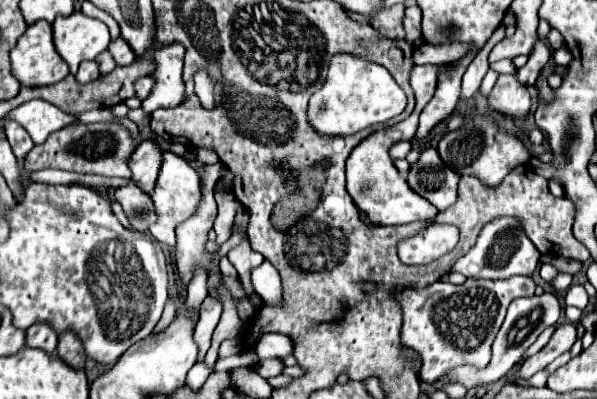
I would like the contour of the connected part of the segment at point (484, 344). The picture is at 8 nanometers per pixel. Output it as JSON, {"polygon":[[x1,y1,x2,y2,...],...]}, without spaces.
{"polygon":[[511,277,503,281,491,281,491,279,467,279,463,285,453,285,449,281,435,281,433,285,427,285,427,289,403,289,399,293,399,305,403,305,403,329,401,329,401,341,407,347,413,347,421,353,423,367,421,367,421,379,427,383,433,383,443,373,457,365,477,365,483,369,491,359,491,343,495,341,495,335,505,319,505,311,509,303,517,297,531,297,535,295,535,281,531,277]]}

